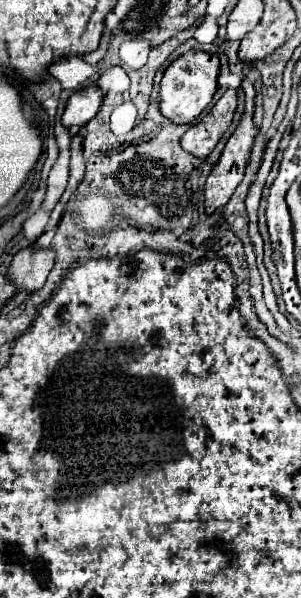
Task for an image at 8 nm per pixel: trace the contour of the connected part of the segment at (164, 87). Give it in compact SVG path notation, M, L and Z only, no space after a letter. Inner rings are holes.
M190 50L176 58L164 72L160 82L160 112L174 124L190 124L194 122L212 102L216 92L220 62L216 54Z

